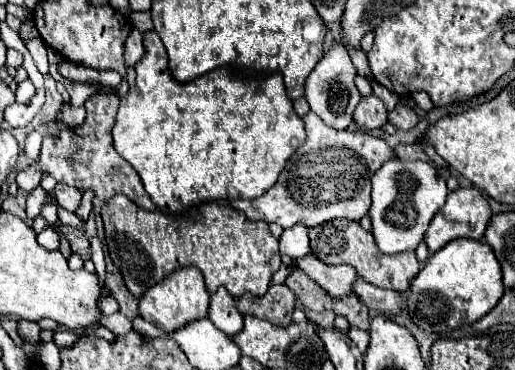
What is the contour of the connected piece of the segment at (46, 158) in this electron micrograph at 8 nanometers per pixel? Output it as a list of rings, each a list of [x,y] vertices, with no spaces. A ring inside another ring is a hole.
[[[93,95],[93,97],[89,97],[85,103],[87,117],[81,125],[61,129],[57,139],[43,137],[39,159],[17,173],[19,187],[25,189],[27,193],[31,193],[35,187],[39,187],[41,177],[45,173],[51,173],[57,182],[75,185],[83,191],[91,189],[95,193],[95,197],[101,201],[109,201],[113,195],[123,193],[133,203],[143,207],[143,183],[135,175],[135,169],[123,157],[119,157],[119,153],[113,147],[111,129],[115,123],[115,109],[117,107],[119,107],[117,95]]]

